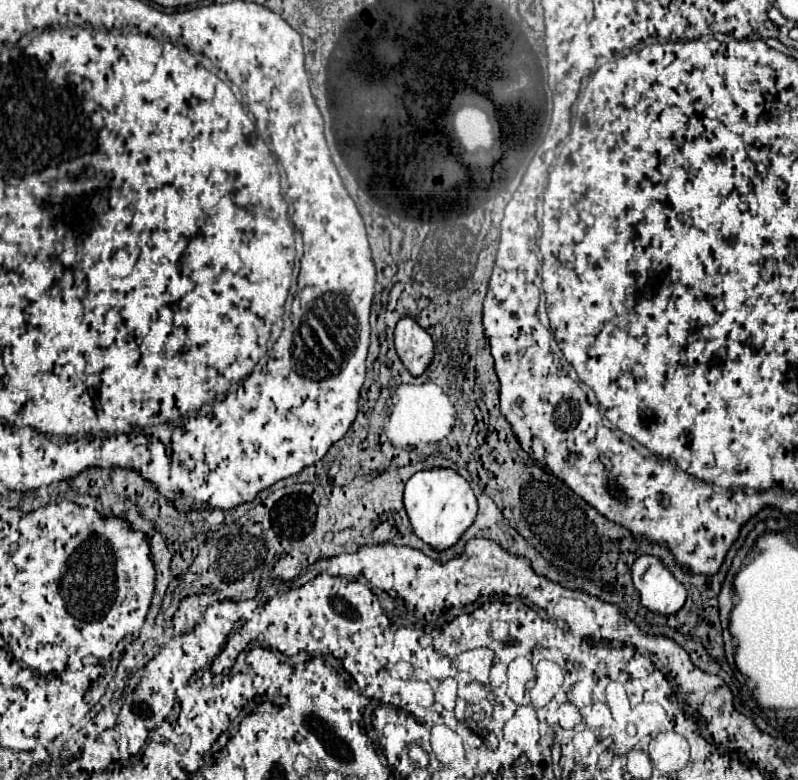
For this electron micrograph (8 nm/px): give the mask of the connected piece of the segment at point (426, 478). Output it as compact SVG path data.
M446 467L422 469L414 473L406 483L404 505L416 535L420 535L424 543L436 549L452 547L460 539L460 535L474 523L478 511L476 495L470 489L468 481L462 475L458 475L454 469L446 469Z

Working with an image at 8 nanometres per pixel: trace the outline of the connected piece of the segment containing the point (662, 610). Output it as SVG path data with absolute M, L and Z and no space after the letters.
M640 555L636 561L634 561L634 567L632 567L632 581L636 585L636 589L640 591L640 599L642 599L642 605L654 613L660 613L660 615L672 615L676 613L684 601L686 601L686 589L680 581L674 579L674 575L664 567L662 559L654 557L654 555Z

